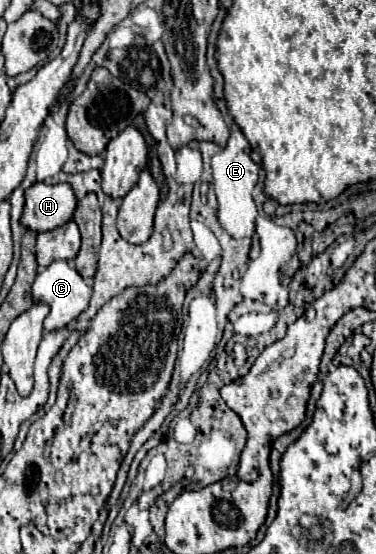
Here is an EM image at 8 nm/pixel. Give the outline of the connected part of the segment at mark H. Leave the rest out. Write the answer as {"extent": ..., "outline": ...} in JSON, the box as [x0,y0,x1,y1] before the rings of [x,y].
{"extent":[20,183,76,231],"outline":[[[34,183],[26,189],[26,203],[20,223],[32,231],[52,231],[72,219],[76,197],[68,183]]]}

